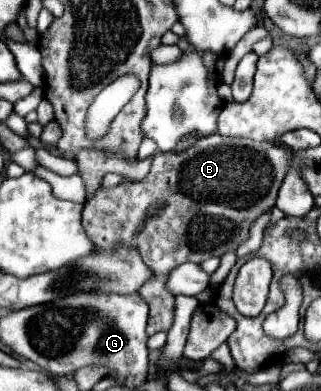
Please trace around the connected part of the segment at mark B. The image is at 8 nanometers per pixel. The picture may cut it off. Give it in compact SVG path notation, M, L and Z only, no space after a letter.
M209 134L199 138L185 152L155 154L151 172L133 184L119 184L113 188L99 186L89 202L83 206L83 228L95 246L113 248L117 244L135 246L143 262L153 270L155 280L147 282L139 294L149 304L147 334L167 332L173 324L173 294L165 290L165 274L183 262L203 262L211 256L223 256L227 250L235 250L249 234L249 226L265 210L275 206L279 184L289 170L291 152L273 142L255 142L251 138Z

